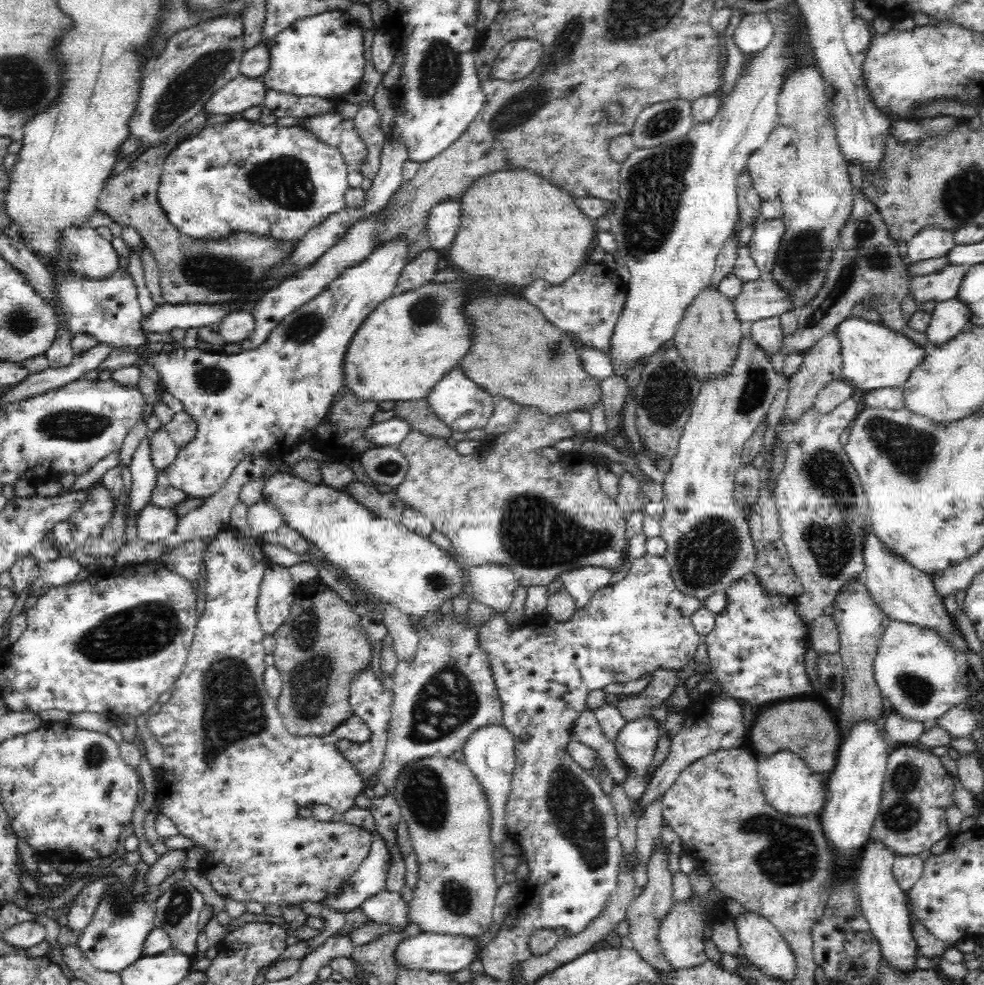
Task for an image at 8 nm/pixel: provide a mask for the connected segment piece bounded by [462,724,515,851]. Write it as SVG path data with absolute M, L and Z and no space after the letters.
M490 725L475 730L462 748L464 763L479 779L491 808L491 845L493 851L503 848L510 833L505 829L505 803L508 802L513 770L515 769L515 742L512 733L502 725Z

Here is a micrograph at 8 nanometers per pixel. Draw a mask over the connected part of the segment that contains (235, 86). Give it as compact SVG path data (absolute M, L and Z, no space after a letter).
M242 74L222 87L204 104L202 113L206 118L220 114L230 116L250 106L261 105L267 90L262 80L246 78Z

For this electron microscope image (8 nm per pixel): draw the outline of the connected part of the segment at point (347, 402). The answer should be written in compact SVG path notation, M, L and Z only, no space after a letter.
M342 385L333 397L332 406L326 418L323 418L317 426L316 438L312 444L316 450L325 452L334 458L356 460L365 450L375 447L375 444L366 438L366 431L374 421L374 414L379 411L378 403L356 398L351 390Z

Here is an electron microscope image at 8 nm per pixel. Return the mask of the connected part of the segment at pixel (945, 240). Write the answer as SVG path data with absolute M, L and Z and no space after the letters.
M924 226L916 230L914 237L907 241L907 254L911 262L928 260L929 258L945 256L954 246L953 233L941 229L939 226Z

